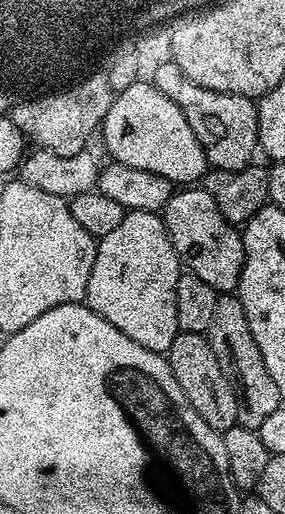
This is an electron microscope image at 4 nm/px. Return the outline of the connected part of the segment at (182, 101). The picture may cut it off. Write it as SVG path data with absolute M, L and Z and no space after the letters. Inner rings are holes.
M169 59L157 66L152 74L150 84L180 109L183 124L192 128L191 136L195 144L204 148L208 157L216 157L216 165L229 171L240 171L252 157L252 145L257 144L258 133L247 125L254 117L254 105L251 100L233 97L231 93L210 91L206 87L198 87ZM196 136L196 137L195 137ZM200 144L200 145L199 145Z

